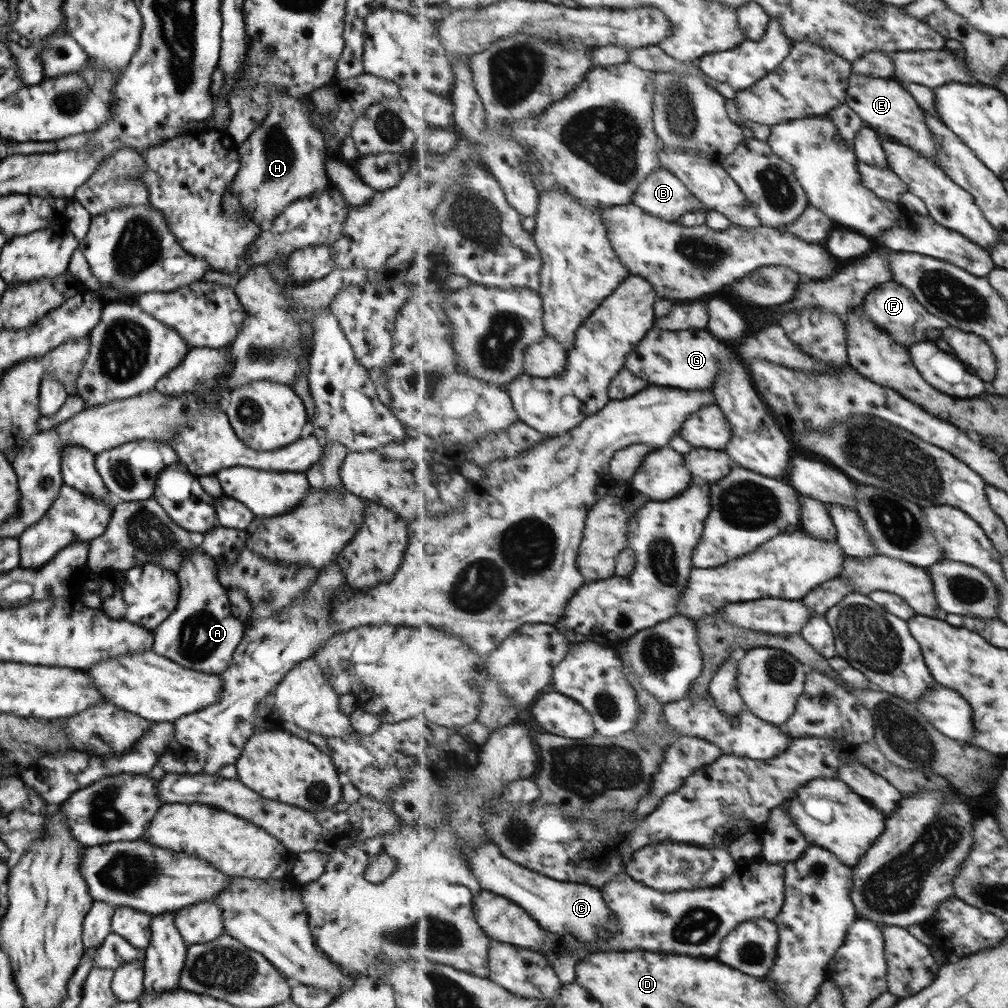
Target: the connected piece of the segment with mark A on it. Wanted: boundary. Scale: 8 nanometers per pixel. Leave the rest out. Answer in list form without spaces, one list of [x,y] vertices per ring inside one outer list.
[[[199,548],[181,557],[176,577],[178,601],[173,612],[153,630],[151,651],[172,660],[183,668],[208,675],[219,675],[230,663],[235,647],[241,641],[244,624],[231,615],[226,590],[216,577],[217,567],[211,557]]]

